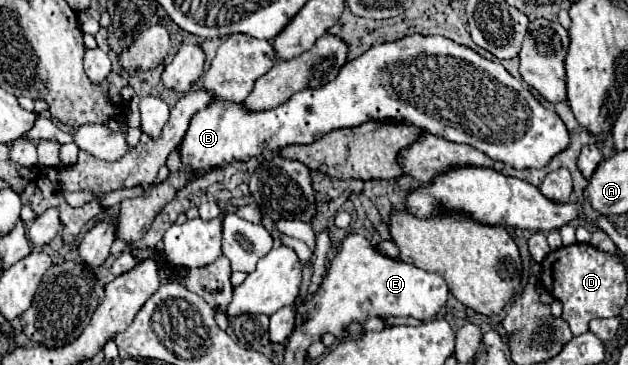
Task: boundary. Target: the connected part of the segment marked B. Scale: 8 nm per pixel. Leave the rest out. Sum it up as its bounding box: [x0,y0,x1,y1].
[180,35,568,169]

